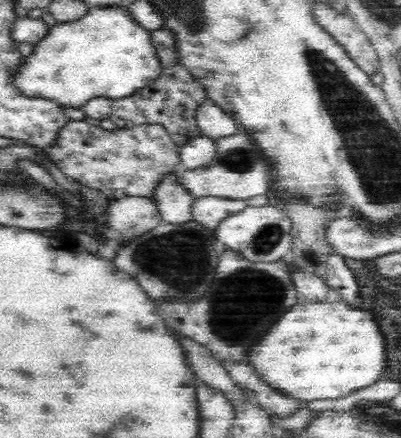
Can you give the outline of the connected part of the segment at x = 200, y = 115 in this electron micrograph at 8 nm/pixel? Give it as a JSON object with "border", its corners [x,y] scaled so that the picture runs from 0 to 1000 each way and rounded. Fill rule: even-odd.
{"border":[[[514,226],[494,244],[484,272],[489,272],[489,288],[499,290],[499,306],[521,317],[556,317],[601,299],[599,290],[589,288],[584,269],[524,226]]]}

